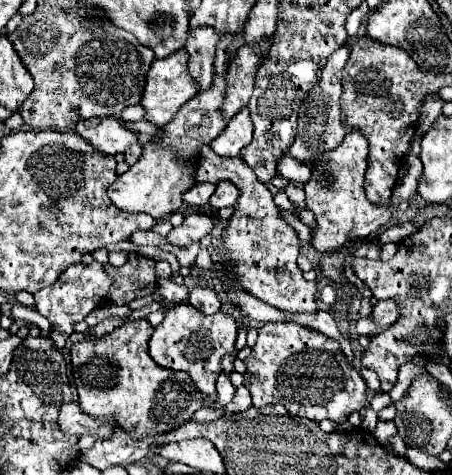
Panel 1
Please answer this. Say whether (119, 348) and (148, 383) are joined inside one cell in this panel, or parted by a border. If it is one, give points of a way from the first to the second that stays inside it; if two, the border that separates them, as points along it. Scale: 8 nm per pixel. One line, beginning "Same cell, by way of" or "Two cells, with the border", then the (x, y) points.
Same cell, by way of (135, 375), (141, 386)

